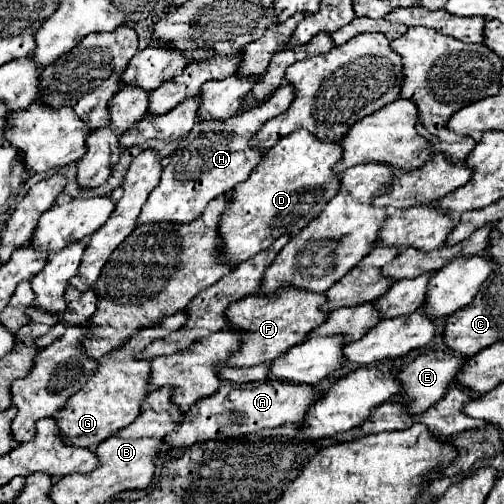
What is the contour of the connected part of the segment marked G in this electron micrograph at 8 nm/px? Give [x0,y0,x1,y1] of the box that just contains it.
[56,311,188,449]

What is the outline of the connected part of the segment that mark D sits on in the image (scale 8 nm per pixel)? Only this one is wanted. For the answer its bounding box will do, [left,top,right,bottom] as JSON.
[218,129,340,263]

